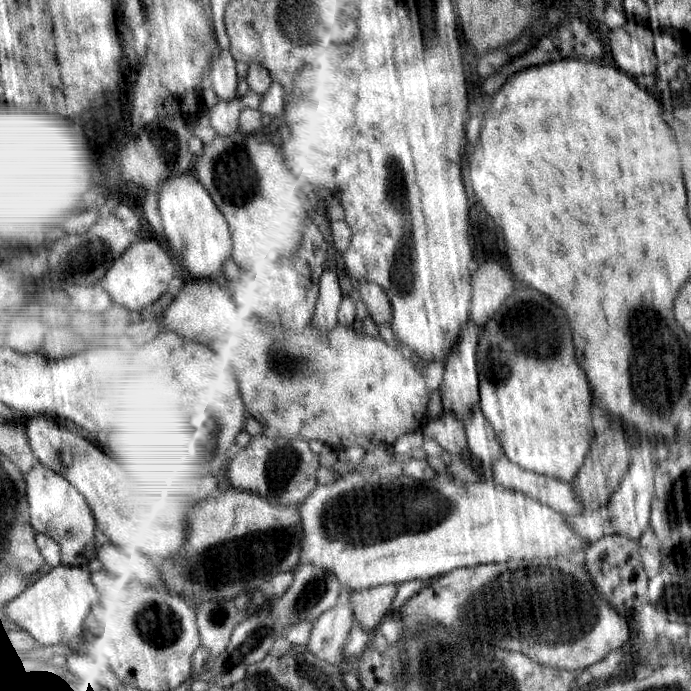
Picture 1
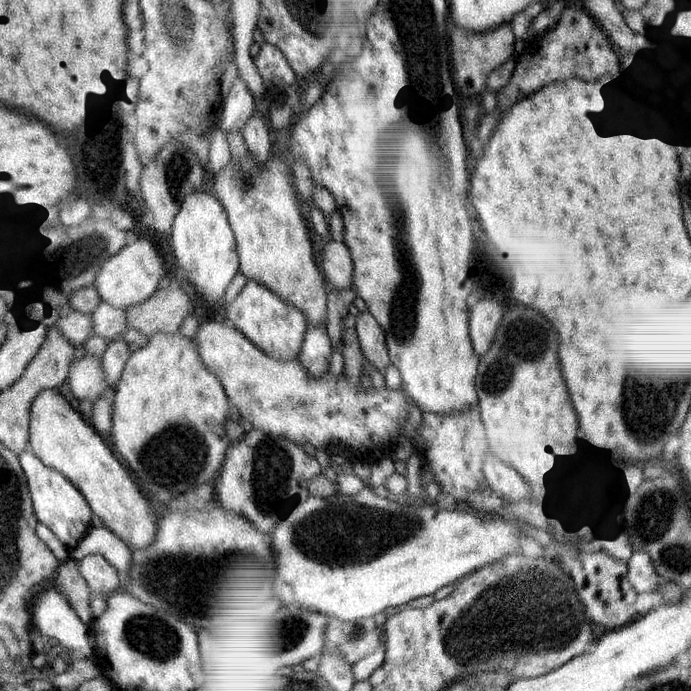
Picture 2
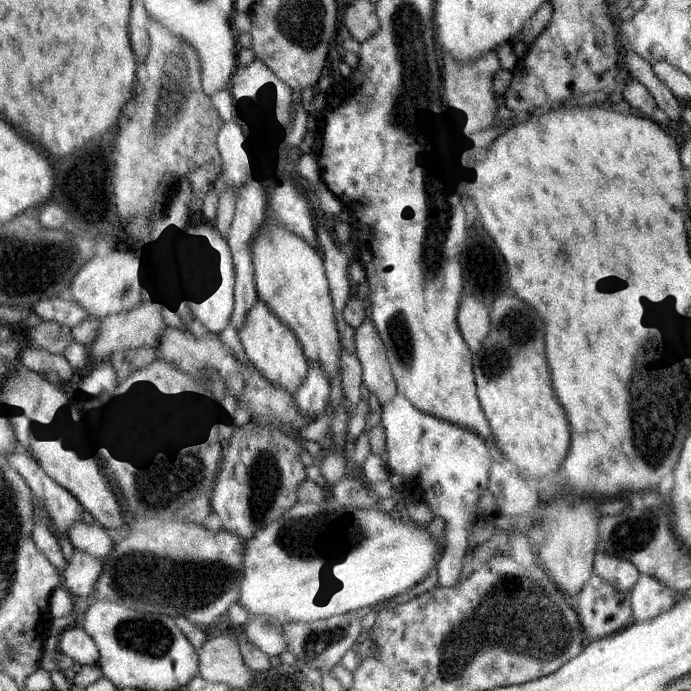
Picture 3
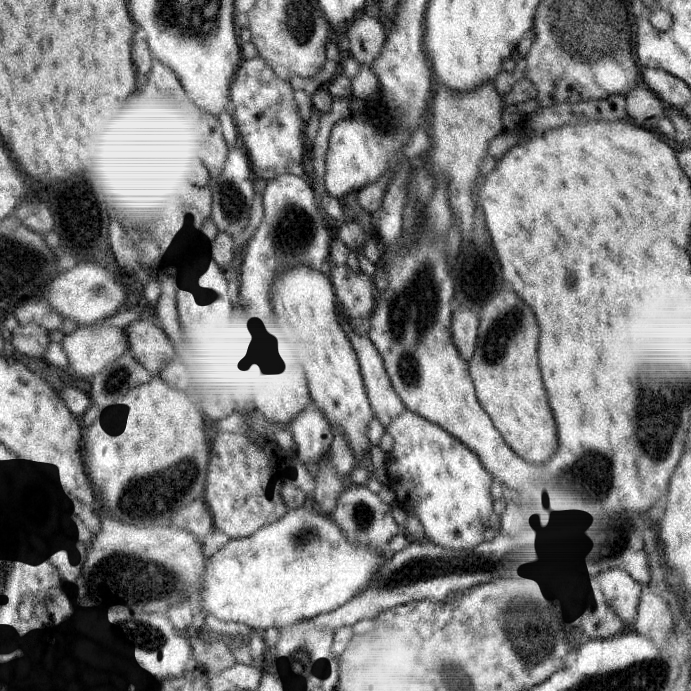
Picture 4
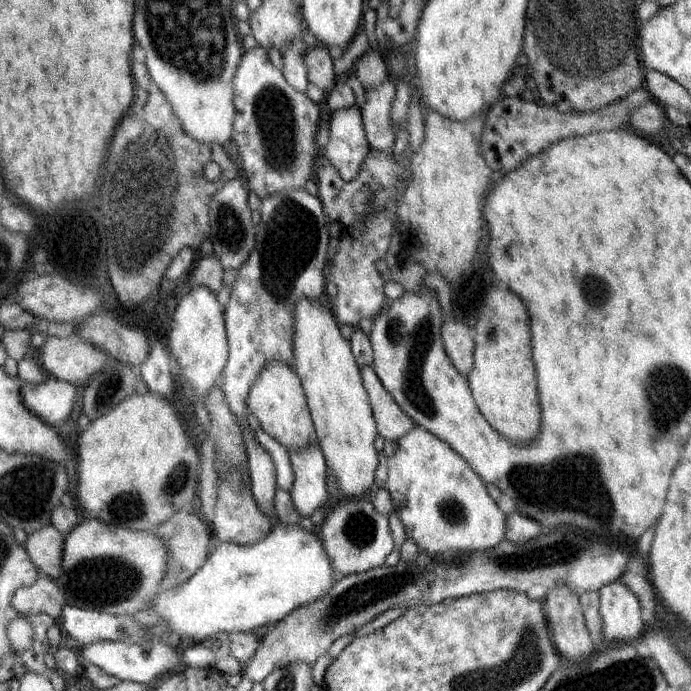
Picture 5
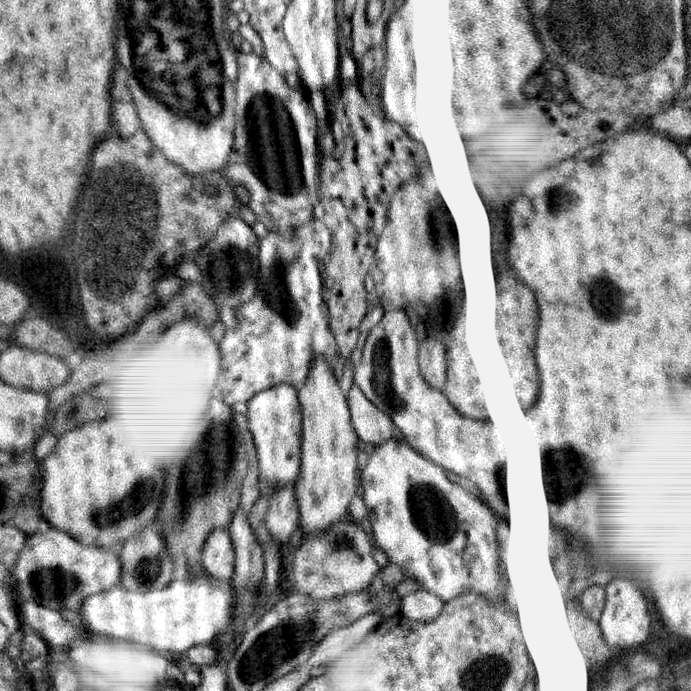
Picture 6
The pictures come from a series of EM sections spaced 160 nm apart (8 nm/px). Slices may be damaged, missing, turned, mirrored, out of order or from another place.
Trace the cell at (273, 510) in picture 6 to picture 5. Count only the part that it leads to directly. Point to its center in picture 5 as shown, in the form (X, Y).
(309, 493)

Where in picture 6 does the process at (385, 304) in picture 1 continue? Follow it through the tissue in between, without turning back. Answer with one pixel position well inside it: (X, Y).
(370, 424)

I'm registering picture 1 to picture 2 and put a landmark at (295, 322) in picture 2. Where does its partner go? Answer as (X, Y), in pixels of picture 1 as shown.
(302, 312)

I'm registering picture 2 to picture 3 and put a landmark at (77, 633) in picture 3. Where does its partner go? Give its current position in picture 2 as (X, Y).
(80, 632)

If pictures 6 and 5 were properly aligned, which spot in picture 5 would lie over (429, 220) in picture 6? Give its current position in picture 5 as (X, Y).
(450, 216)

